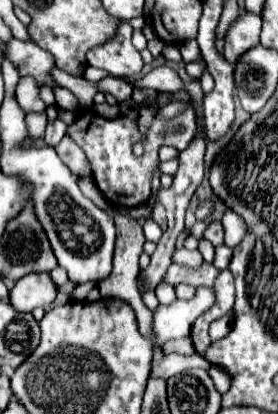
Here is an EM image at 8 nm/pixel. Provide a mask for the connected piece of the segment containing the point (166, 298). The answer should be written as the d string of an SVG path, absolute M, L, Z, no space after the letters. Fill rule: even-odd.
M160 284L156 288L156 296L160 304L170 305L174 300L176 300L176 294L174 294L173 286L166 286L166 284Z

